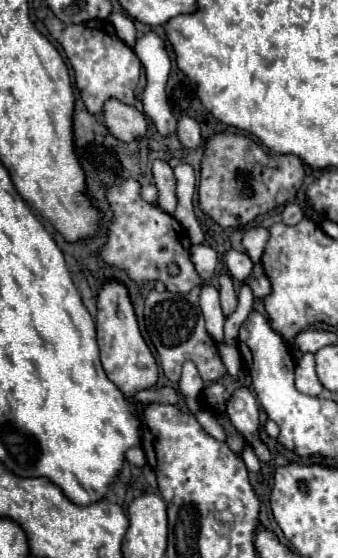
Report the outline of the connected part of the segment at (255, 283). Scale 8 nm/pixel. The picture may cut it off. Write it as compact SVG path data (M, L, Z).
M252 274L244 280L250 288L252 288L252 292L254 292L254 296L258 296L260 300L264 300L264 296L268 296L270 294L270 282L268 282L268 278L266 276L260 276L260 278L252 278Z

